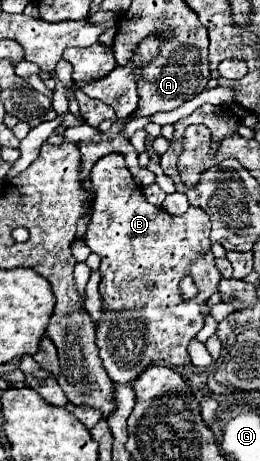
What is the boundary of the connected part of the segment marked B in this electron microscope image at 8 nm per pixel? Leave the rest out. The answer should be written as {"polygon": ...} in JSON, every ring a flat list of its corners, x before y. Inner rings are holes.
{"polygon":[[121,154,103,156,93,166,91,184,97,196,85,244,101,256,99,292,103,310,105,304,113,304,115,308,109,310,113,316,97,322,99,358,109,378,115,384,129,384,155,362,171,366,189,364,187,344,201,330,201,310,207,306,209,296,217,292,221,280,209,248,209,216,193,206,181,216,171,216,163,208,149,204,133,182],[183,276,191,276,199,288,199,294,187,302,179,294,179,280]]}

